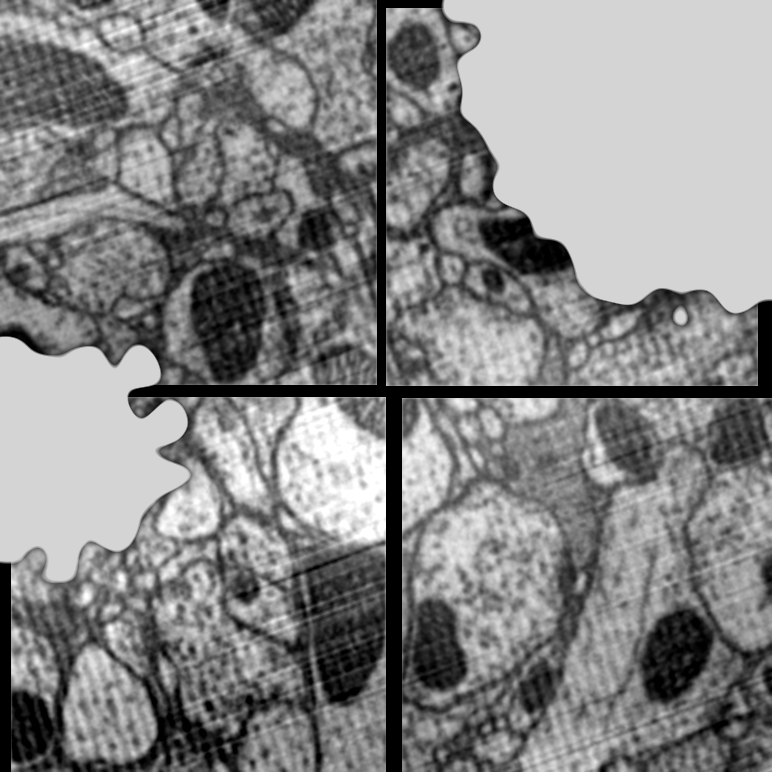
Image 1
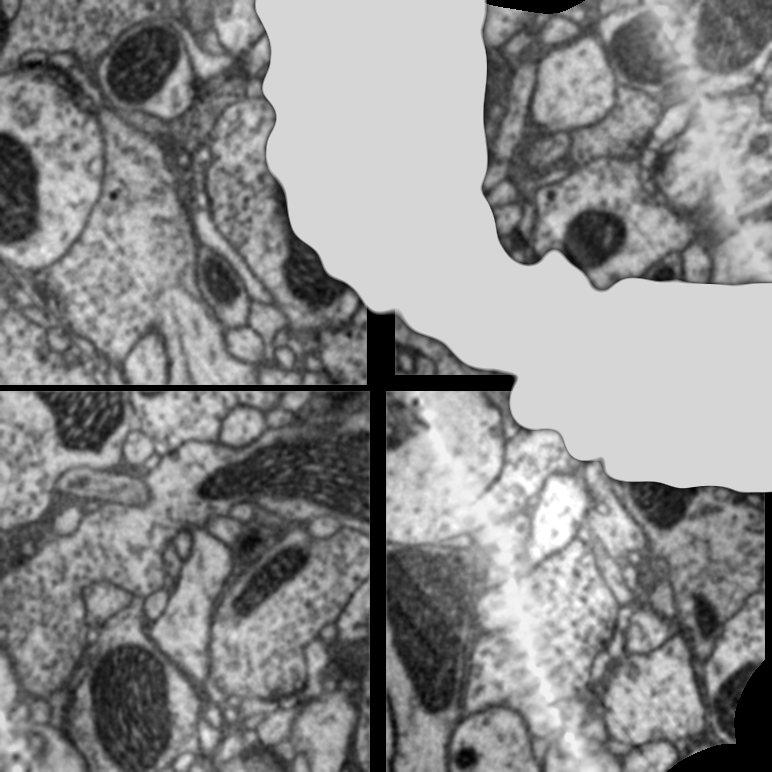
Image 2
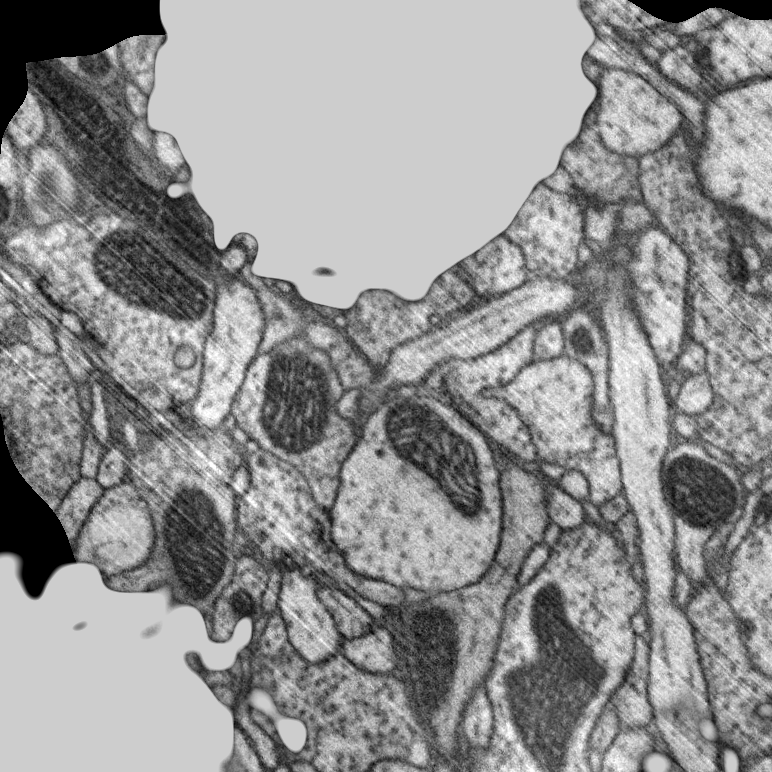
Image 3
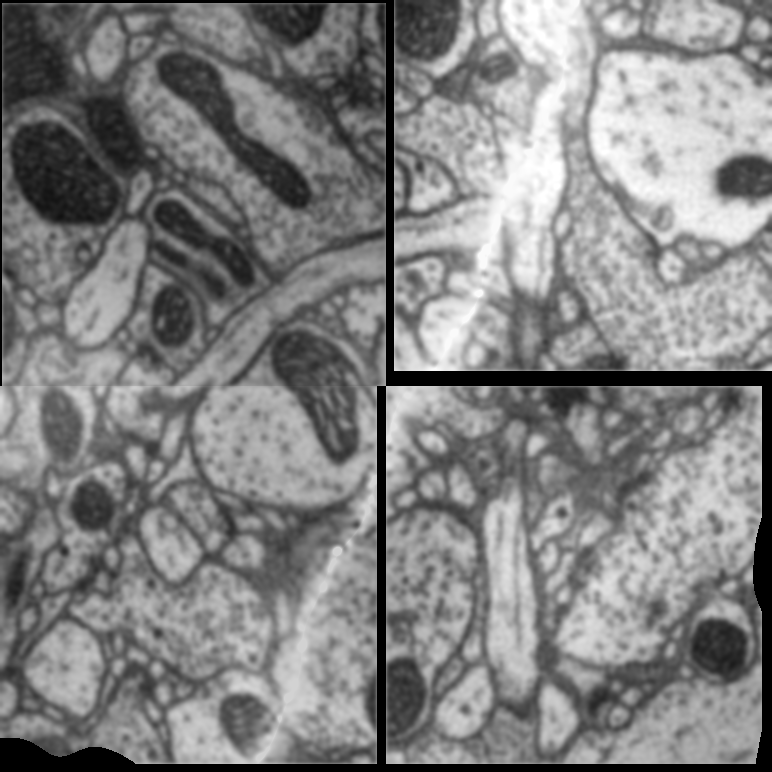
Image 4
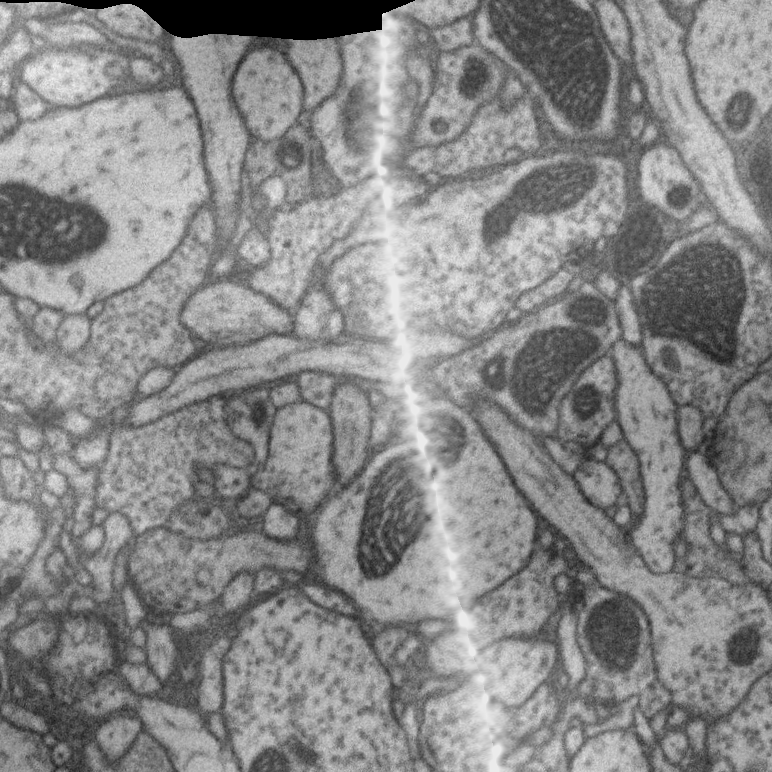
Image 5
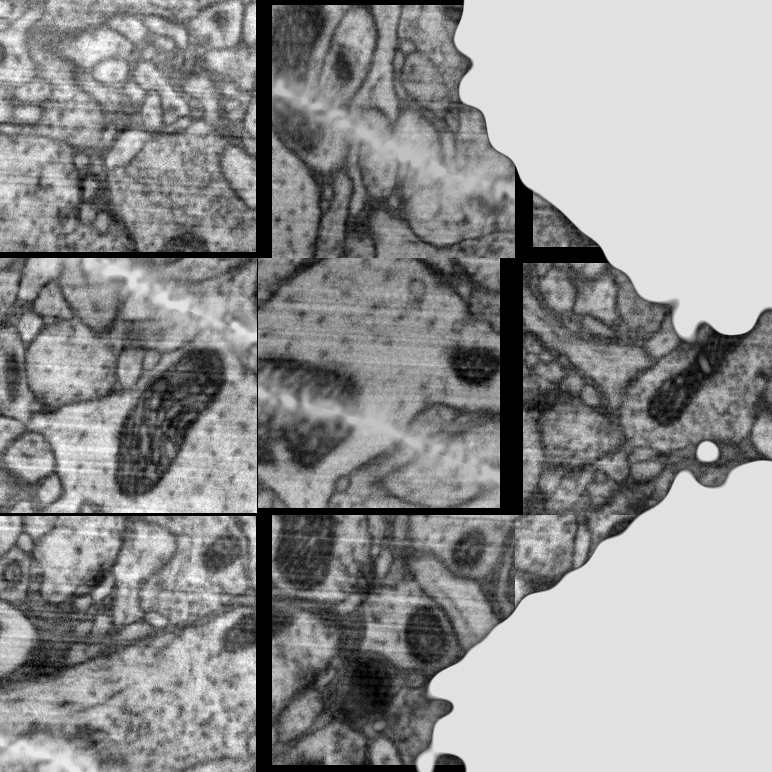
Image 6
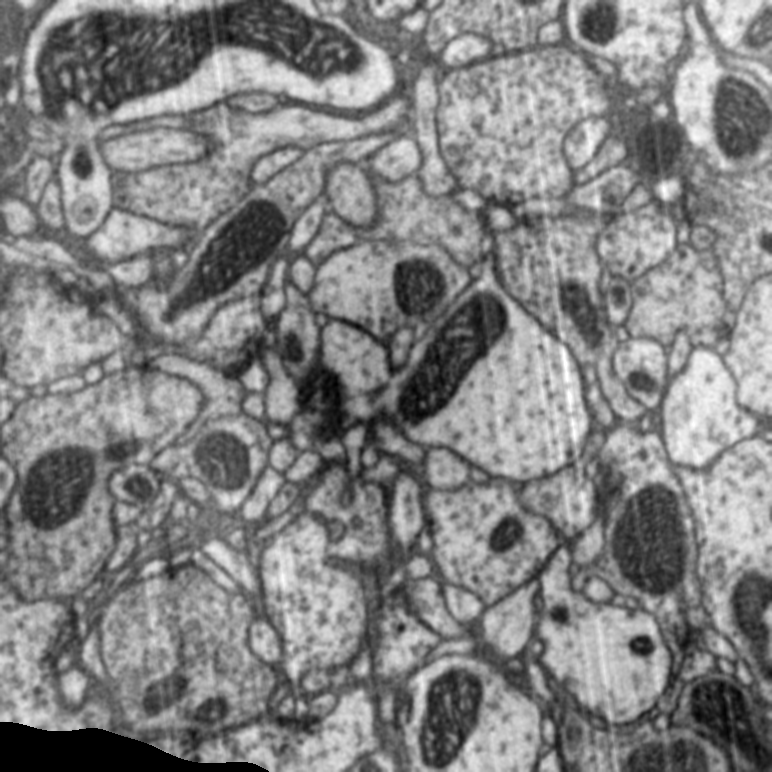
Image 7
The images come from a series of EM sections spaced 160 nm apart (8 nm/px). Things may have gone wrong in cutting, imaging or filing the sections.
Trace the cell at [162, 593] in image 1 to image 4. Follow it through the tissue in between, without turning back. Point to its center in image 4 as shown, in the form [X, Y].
[216, 619]

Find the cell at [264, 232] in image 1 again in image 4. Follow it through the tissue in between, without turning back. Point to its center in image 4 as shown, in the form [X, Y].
[215, 197]

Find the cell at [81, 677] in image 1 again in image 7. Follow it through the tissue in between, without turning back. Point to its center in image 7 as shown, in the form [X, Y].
[613, 659]

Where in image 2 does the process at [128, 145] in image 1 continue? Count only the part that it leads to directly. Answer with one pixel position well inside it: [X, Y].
[184, 632]

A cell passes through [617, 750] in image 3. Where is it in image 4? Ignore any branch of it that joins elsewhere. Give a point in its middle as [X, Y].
[462, 708]

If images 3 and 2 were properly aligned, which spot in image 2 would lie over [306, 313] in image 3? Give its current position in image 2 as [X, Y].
[128, 627]

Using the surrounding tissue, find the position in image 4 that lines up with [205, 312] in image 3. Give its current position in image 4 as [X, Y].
[113, 211]

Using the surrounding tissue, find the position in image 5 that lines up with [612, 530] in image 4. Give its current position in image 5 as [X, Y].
[89, 583]

